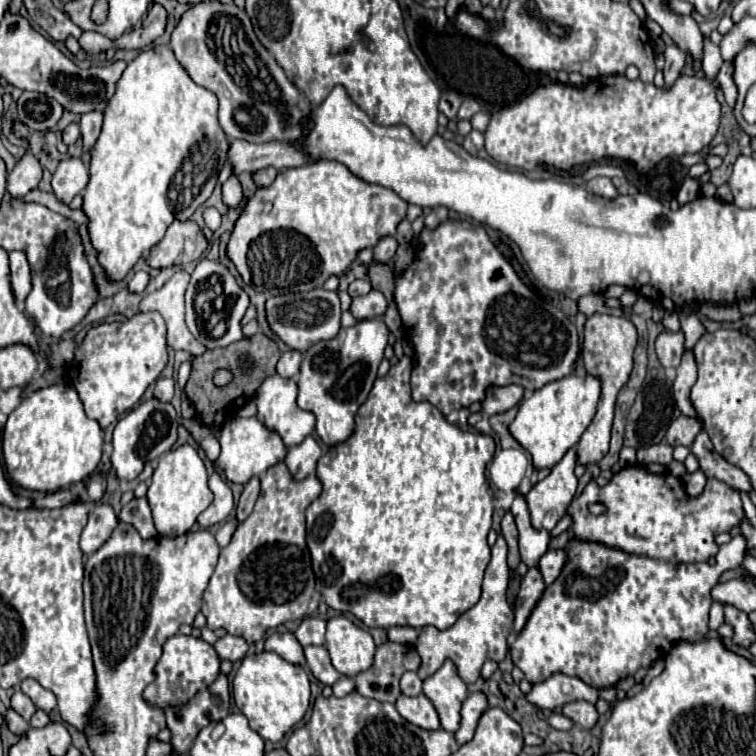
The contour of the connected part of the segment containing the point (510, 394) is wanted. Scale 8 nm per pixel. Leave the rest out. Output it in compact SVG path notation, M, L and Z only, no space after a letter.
M506 385L506 387L490 387L486 391L486 399L482 401L482 411L486 415L506 413L510 407L518 405L524 395L524 387L520 385Z

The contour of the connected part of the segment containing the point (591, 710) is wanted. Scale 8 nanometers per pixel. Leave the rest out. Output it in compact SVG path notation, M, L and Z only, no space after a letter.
M574 701L574 703L566 703L562 707L562 713L566 717L570 717L576 725L584 727L584 729L592 729L598 723L598 711L592 703L586 701Z

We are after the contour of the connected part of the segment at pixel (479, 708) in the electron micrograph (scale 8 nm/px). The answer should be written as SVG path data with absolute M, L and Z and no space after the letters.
M472 693L464 703L462 703L462 719L460 719L460 729L454 733L458 745L464 745L472 739L476 723L480 719L480 715L486 711L486 697L482 693Z

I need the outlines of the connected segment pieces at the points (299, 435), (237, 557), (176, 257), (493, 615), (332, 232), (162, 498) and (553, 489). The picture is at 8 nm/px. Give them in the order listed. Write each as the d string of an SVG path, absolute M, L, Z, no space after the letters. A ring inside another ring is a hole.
M272 375L260 385L260 389L258 389L256 397L254 397L256 407L258 407L258 417L266 423L268 429L276 431L282 437L286 447L300 445L304 441L304 437L308 437L314 431L314 423L316 423L312 413L306 413L306 411L298 409L296 393L298 393L298 389L296 389L294 379L284 379L284 377Z
M280 461L260 477L260 485L262 485L262 489L260 489L260 497L254 505L254 511L250 513L250 517L244 523L238 525L228 547L224 547L220 551L216 571L202 597L202 613L208 619L206 627L210 631L226 629L226 633L238 635L238 637L246 639L248 643L260 641L264 637L266 629L278 627L286 621L304 619L306 615L314 613L320 603L320 595L314 589L314 573L312 573L312 565L310 565L310 553L306 547L304 511L320 495L322 483L318 481L316 475L296 481L292 477L292 473L288 471L286 463Z
M174 221L164 239L150 249L146 263L152 269L184 265L198 259L206 245L208 241L194 221Z
M499 535L492 547L492 561L488 563L488 569L486 569L480 601L474 607L470 607L466 613L462 613L458 621L444 631L438 631L434 627L420 629L416 651L422 659L422 665L418 669L418 675L422 679L428 679L430 675L434 675L442 667L442 663L450 659L456 665L462 681L470 685L480 677L480 669L486 659L502 661L506 657L506 651L508 651L506 639L508 639L508 633L512 629L512 619L514 619L514 613L506 599L506 589L511 578L510 572L507 564L507 543L504 537Z
M320 159L296 169L282 169L272 185L256 187L234 223L226 255L238 269L242 281L266 297L310 291L322 287L330 275L342 275L352 265L360 249L374 247L382 237L394 235L404 217L404 199L400 199L392 189L356 177L338 161ZM264 203L272 203L272 209L264 211Z
M180 445L164 453L156 465L146 497L160 537L178 537L188 533L196 523L196 517L212 503L214 497L208 487L208 473L198 451L192 445Z
M568 449L562 461L550 471L550 475L538 481L526 495L532 525L536 529L552 531L556 523L564 517L578 489L578 479L574 475L576 463L578 463L576 451Z

